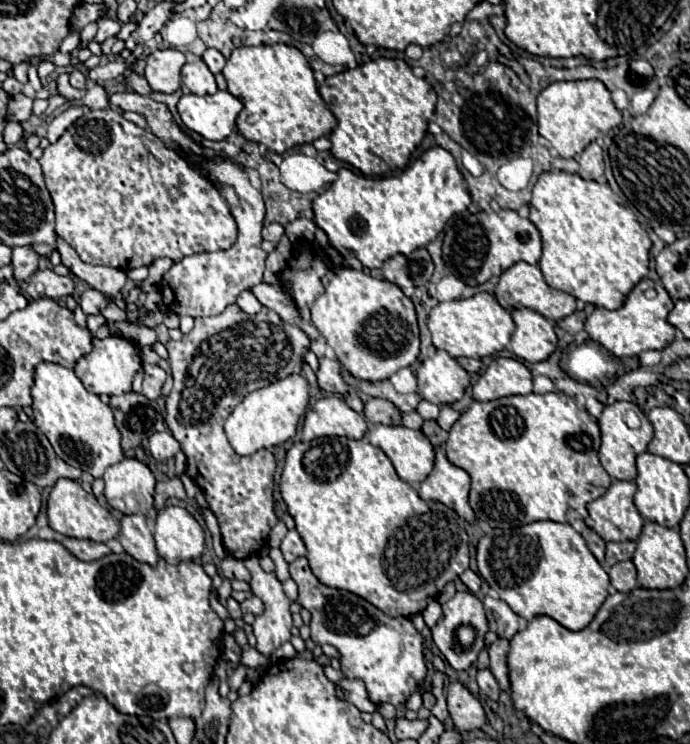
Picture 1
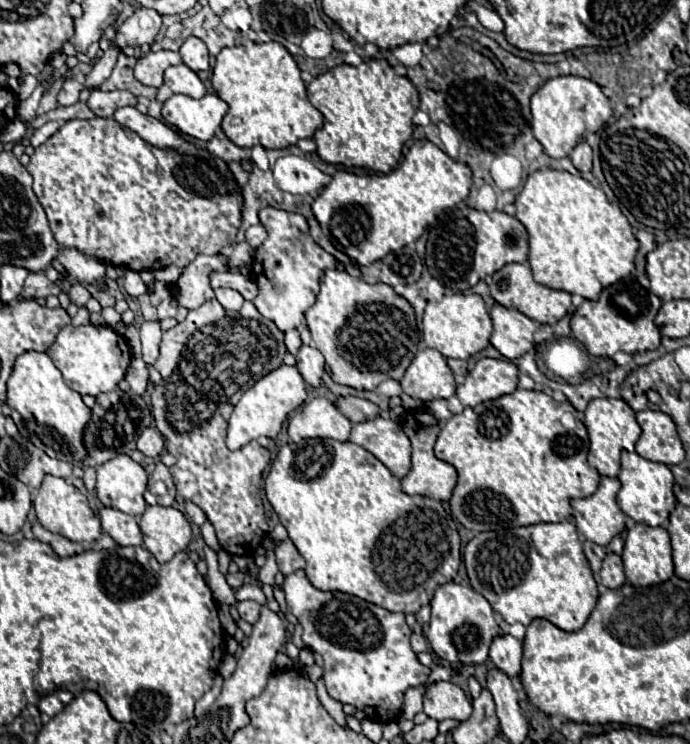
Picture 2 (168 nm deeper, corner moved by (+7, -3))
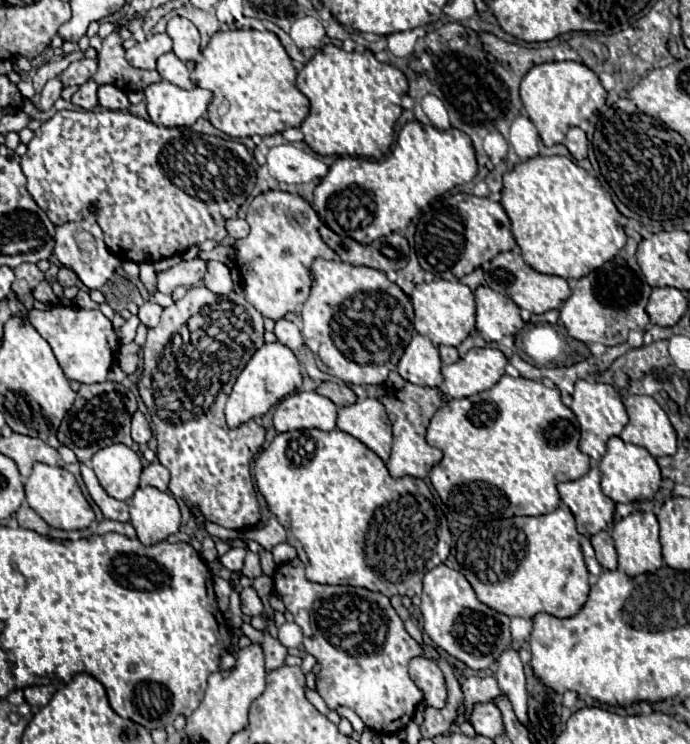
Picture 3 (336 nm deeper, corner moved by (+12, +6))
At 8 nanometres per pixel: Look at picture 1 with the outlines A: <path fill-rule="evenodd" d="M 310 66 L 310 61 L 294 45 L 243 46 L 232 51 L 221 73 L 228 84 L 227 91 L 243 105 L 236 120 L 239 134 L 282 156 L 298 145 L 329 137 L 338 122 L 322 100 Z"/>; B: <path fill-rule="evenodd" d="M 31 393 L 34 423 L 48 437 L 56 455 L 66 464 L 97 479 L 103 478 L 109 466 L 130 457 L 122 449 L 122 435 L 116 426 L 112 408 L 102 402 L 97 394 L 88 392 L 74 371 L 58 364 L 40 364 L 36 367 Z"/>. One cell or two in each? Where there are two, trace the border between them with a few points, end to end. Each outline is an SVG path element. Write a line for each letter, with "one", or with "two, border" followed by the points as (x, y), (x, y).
A: one
B: one

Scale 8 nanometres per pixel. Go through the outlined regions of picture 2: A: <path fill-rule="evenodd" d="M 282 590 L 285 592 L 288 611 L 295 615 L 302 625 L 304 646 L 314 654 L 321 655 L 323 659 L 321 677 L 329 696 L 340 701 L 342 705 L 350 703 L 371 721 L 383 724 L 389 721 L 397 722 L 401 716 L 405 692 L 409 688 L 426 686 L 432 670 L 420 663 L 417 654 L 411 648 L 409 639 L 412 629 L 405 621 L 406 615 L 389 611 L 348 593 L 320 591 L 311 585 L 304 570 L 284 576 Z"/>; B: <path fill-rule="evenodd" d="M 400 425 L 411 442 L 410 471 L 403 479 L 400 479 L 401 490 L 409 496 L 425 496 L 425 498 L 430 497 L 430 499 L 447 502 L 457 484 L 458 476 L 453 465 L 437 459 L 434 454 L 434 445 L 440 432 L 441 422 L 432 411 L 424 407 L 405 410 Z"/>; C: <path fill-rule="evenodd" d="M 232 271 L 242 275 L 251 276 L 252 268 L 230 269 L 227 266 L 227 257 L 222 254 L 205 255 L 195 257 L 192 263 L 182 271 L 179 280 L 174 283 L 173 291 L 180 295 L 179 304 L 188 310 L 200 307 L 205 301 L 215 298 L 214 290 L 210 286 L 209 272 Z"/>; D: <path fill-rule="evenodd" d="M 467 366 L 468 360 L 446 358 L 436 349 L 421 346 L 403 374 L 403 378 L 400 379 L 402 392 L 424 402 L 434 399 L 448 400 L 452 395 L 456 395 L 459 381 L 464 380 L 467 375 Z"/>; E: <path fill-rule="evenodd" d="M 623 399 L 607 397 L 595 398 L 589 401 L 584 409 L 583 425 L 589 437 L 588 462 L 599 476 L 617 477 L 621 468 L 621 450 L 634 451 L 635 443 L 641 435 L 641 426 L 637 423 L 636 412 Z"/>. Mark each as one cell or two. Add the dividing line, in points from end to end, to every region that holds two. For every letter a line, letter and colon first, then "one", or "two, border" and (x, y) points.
A: one
B: one
C: one
D: two, border (447, 358), (446, 363), (458, 381)
E: one

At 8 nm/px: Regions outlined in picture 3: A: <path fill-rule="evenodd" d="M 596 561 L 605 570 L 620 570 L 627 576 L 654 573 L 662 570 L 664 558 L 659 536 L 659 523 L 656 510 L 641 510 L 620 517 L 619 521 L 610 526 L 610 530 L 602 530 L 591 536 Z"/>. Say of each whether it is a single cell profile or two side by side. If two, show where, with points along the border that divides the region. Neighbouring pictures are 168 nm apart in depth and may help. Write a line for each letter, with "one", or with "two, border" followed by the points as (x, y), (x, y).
A: two, border (610, 530), (611, 540), (616, 552), (617, 568)

